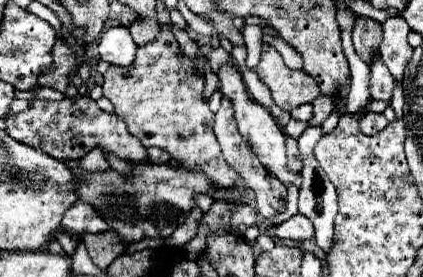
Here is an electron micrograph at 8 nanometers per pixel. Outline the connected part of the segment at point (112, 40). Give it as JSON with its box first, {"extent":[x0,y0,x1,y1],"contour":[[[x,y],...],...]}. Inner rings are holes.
{"extent":[97,26,137,66],"contour":[[[113,26],[101,34],[97,52],[101,60],[117,66],[129,66],[135,58],[137,44],[133,42],[133,36],[129,34],[127,26]]]}

